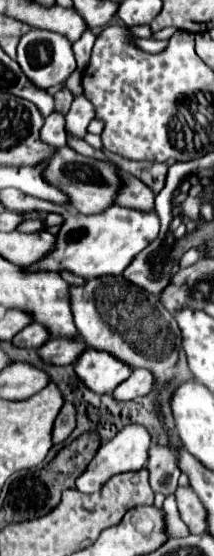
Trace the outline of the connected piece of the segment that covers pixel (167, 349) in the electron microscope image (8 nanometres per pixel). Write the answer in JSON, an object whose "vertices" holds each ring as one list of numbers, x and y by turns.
{"vertices":[[122,275,88,279,82,287,70,287,70,307,76,329,90,347,114,351,118,359,126,359,132,367,148,367,154,371,158,383,164,381,166,369,176,365,180,335,174,315,158,301,158,297,142,291]]}

